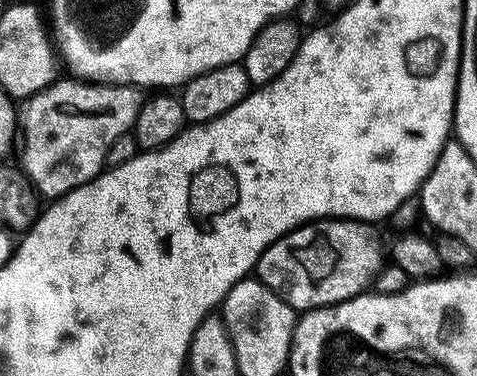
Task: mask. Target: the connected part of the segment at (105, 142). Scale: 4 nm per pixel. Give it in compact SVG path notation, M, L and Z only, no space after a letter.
M55 80L47 89L43 89L38 94L34 94L27 98L22 103L21 113L18 115L17 122L21 127L21 140L23 136L23 163L21 169L26 174L27 179L31 181L31 185L35 187L40 195L43 194L47 200L54 200L62 198L63 195L69 193L73 188L84 186L89 180L93 180L104 169L104 162L106 160L106 153L109 152L110 146L122 134L128 133L135 125L135 117L139 114L141 105L141 97L139 98L140 91L136 87L126 84L108 84L102 80L74 80L75 82L61 82Z

